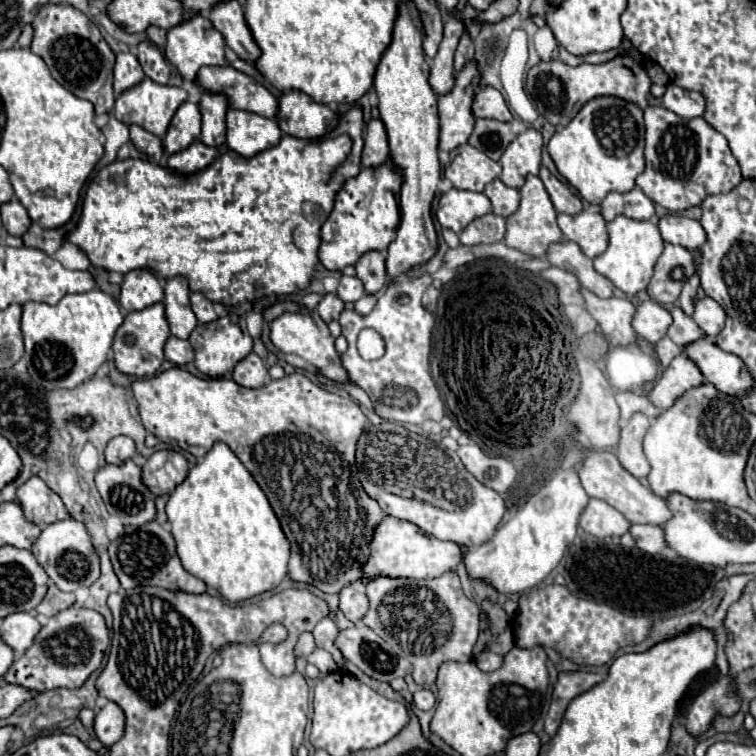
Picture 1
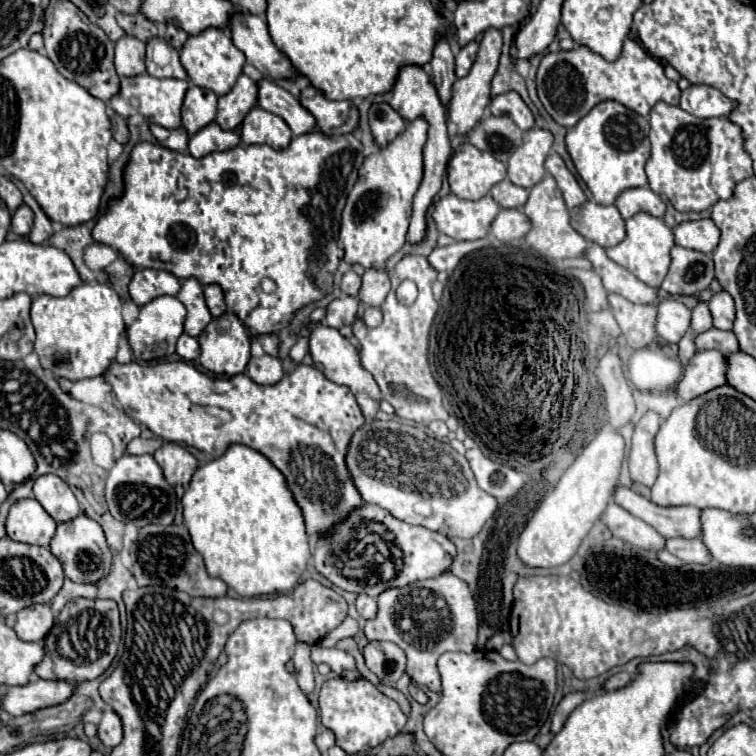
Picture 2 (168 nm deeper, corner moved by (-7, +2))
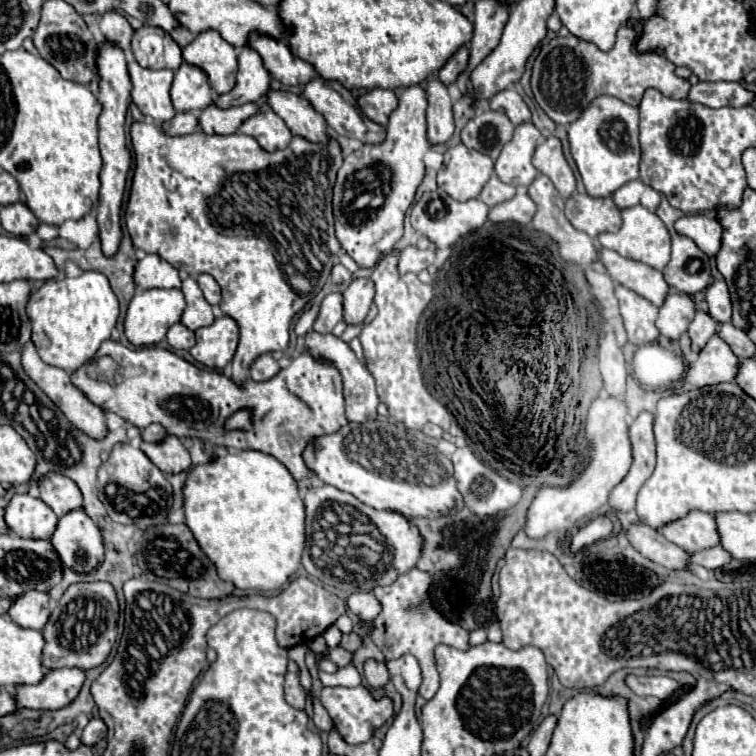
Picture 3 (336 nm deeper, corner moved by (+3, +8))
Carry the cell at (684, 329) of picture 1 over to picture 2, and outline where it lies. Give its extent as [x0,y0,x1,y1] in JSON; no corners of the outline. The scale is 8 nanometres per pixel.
[694,329,738,353]

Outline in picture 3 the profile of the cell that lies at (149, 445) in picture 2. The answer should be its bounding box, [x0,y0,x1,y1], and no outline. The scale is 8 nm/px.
[142,423,168,441]

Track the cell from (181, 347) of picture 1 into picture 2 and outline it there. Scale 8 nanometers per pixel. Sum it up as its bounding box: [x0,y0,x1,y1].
[176,333,200,361]

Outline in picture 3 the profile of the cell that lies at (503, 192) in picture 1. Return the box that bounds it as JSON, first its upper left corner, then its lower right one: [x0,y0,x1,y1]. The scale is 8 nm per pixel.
[480,175,516,207]

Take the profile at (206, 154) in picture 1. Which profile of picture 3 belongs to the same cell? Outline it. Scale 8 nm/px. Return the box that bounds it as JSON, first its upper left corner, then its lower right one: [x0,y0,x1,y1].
[198,103,260,135]

